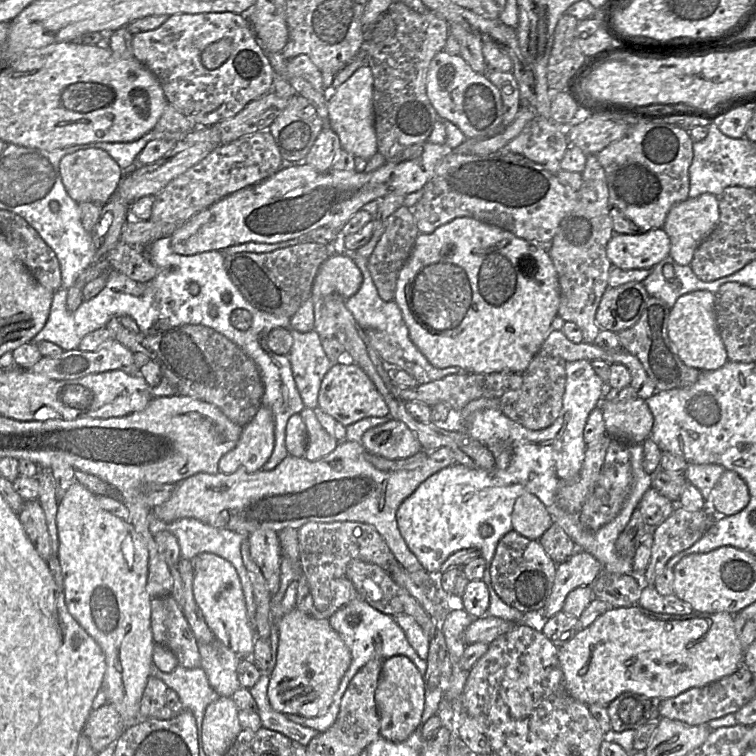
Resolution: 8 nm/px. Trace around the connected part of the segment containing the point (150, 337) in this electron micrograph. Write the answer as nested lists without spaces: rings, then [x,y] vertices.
[[[113,317],[105,328],[113,340],[156,361],[163,378],[173,386],[177,395],[209,402],[242,427],[262,405],[264,384],[255,362],[239,346],[209,327],[185,324],[151,334],[136,333],[122,325],[118,317]]]

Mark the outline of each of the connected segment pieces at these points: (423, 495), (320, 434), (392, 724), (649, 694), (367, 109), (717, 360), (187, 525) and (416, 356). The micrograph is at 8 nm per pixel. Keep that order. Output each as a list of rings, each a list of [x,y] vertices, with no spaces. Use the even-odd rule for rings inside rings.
[[[588,360],[566,362],[565,369],[562,409],[550,426],[529,430],[505,416],[498,408],[473,412],[466,420],[464,431],[490,450],[495,459],[494,469],[473,469],[456,462],[427,478],[398,508],[396,520],[399,531],[429,574],[438,576],[442,565],[452,554],[468,548],[478,549],[491,569],[496,547],[512,530],[514,504],[523,492],[530,492],[541,500],[553,523],[566,532],[577,550],[594,556],[601,564],[603,573],[610,574],[621,568],[623,562],[617,556],[615,541],[645,491],[651,488],[651,474],[645,472],[642,466],[642,443],[631,445],[632,481],[628,495],[618,514],[595,531],[586,529],[579,515],[569,513],[557,504],[558,488],[562,483],[576,479],[581,470],[587,446],[583,437],[584,427],[590,412],[599,406],[608,389]]]
[[[304,408],[300,412],[308,433],[304,458],[309,461],[319,460],[335,450],[339,442],[332,437],[318,421],[314,409]]]
[[[398,655],[384,660],[375,691],[375,702],[380,719],[380,735],[392,742],[405,741],[422,725],[427,687],[424,676],[406,656]]]
[[[634,604],[628,607],[611,608],[600,615],[592,624],[582,628],[575,636],[559,647],[559,662],[564,676],[564,682],[568,693],[576,700],[586,704],[600,704],[607,706],[615,698],[625,692],[633,692],[643,695],[651,700],[661,700],[675,697],[691,688],[702,687],[722,677],[734,673],[742,665],[744,655],[743,647],[735,632],[734,615],[726,612],[703,613],[692,611],[684,615],[671,615],[654,613]]]
[[[364,65],[327,97],[329,125],[338,135],[343,150],[355,158],[369,161],[377,151],[374,128],[374,77],[371,68]]]
[[[699,290],[684,294],[670,310],[667,331],[680,359],[688,366],[701,371],[716,370],[729,359],[716,322],[715,294]]]
[[[152,511],[150,512],[149,530],[154,535],[164,530],[174,534],[179,543],[181,559],[191,560],[200,553],[209,552],[216,554],[229,561],[235,567],[238,576],[240,578],[240,582],[242,585],[246,601],[248,619],[254,629],[254,616],[256,612],[256,603],[253,594],[253,587],[241,555],[241,544],[244,541],[244,539],[248,538],[249,534],[238,533],[236,531],[224,528],[217,528],[209,524],[206,524],[202,521],[199,521],[195,518],[181,518],[172,522],[165,522],[155,517]]]
[[[355,253],[351,254],[352,259],[356,266],[358,267],[362,275],[362,283],[359,290],[346,300],[346,307],[351,312],[357,323],[364,330],[378,330],[390,337],[392,341],[398,345],[406,359],[418,364],[426,372],[428,379],[431,381],[439,380],[443,377],[453,374],[465,373],[459,367],[447,367],[447,368],[436,368],[426,359],[426,357],[419,351],[419,349],[414,345],[409,336],[408,328],[402,316],[402,312],[395,301],[386,302],[378,294],[376,286],[371,277],[368,268],[368,258]]]

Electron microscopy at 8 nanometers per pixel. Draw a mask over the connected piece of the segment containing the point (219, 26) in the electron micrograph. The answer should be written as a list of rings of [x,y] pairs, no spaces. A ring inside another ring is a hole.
[[[226,11],[170,15],[158,28],[134,34],[132,49],[134,58],[158,79],[167,102],[197,126],[213,126],[235,116],[249,102],[272,91],[277,78],[246,14]]]

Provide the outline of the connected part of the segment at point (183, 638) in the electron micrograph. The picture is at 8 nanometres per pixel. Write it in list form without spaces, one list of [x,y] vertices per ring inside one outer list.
[[[171,595],[152,597],[151,629],[154,642],[170,649],[180,665],[201,667],[198,642],[183,610]]]

